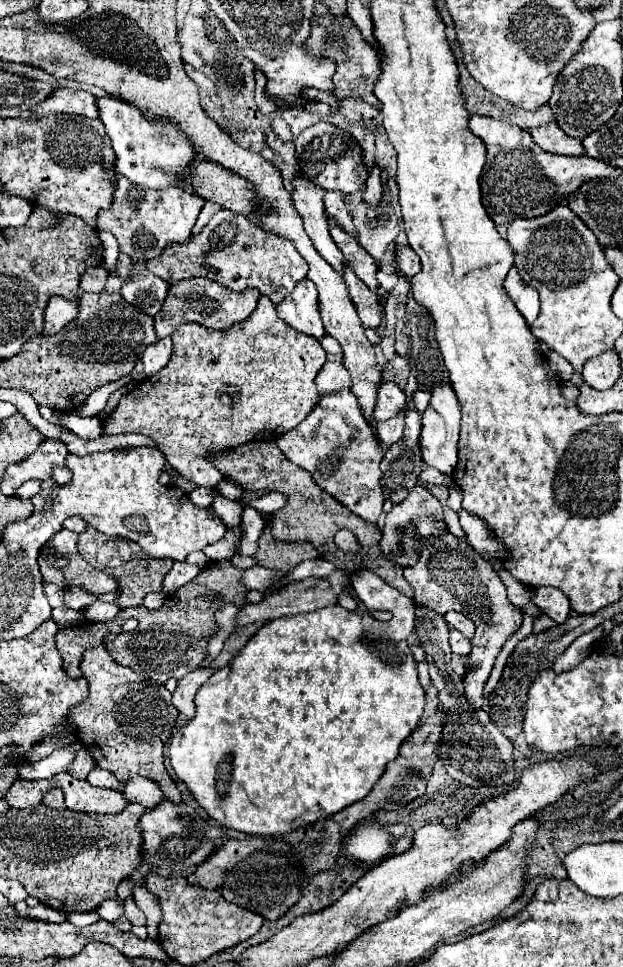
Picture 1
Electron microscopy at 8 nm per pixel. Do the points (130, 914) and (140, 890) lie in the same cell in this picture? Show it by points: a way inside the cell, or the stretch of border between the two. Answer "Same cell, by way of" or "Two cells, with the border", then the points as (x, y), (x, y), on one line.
Two cells, with the border (132, 896), (133, 900), (135, 901), (135, 904), (139, 907), (139, 910), (146, 916), (146, 925)

